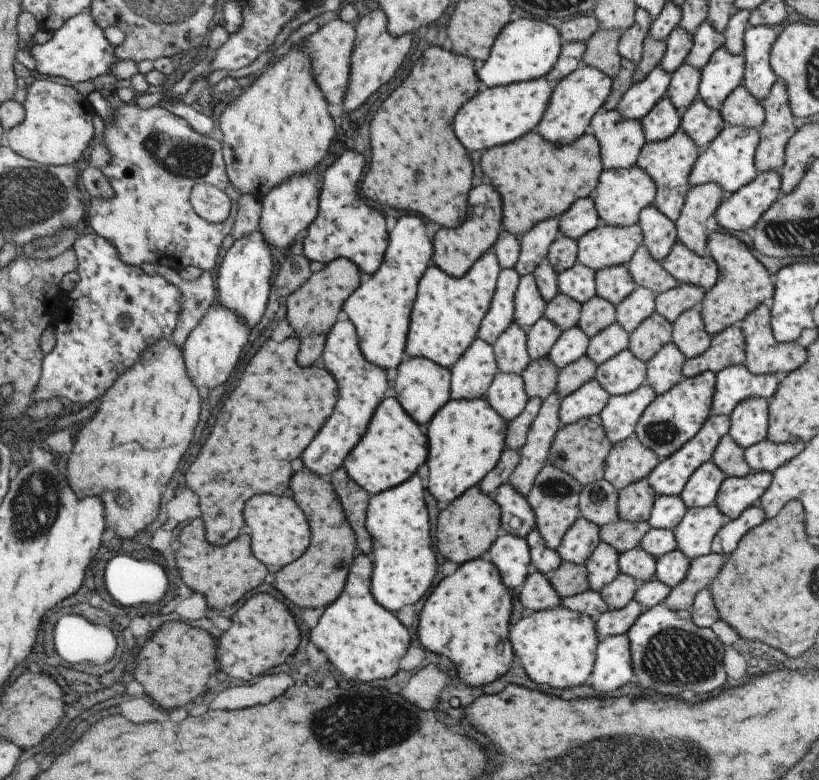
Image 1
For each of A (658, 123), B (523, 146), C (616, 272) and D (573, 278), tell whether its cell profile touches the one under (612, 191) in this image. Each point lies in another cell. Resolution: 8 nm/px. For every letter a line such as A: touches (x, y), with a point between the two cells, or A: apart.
A: apart
B: touches (597, 181)
C: apart
D: apart

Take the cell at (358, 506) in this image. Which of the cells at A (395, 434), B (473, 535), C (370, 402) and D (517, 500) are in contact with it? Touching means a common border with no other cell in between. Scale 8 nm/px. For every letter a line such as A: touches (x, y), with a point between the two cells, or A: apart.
A: touches (355, 481)
B: apart
C: touches (334, 470)
D: apart

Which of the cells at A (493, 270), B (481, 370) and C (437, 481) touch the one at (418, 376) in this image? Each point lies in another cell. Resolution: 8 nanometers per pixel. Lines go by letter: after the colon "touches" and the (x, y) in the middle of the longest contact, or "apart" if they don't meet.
A: touches (429, 359)
B: touches (449, 383)
C: touches (437, 410)

